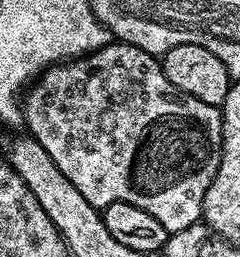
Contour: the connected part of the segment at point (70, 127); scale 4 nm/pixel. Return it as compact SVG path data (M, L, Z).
M112 40L100 50L95 50L82 58L73 58L69 62L53 65L43 71L34 85L26 91L21 102L21 118L24 123L27 121L26 133L37 139L41 148L45 148L49 156L53 156L53 164L57 164L57 168L65 172L65 180L69 180L69 184L73 184L73 188L77 188L77 192L81 192L81 196L85 196L85 200L89 200L89 204L96 208L106 208L112 206L114 202L133 204L152 214L166 228L168 235L181 232L181 228L189 228L202 219L205 192L209 192L209 184L213 184L213 176L217 176L217 168L221 164L223 116L220 107L210 106L193 96L180 94L175 90L173 84L169 84L160 59L156 55L131 46L128 42Z

